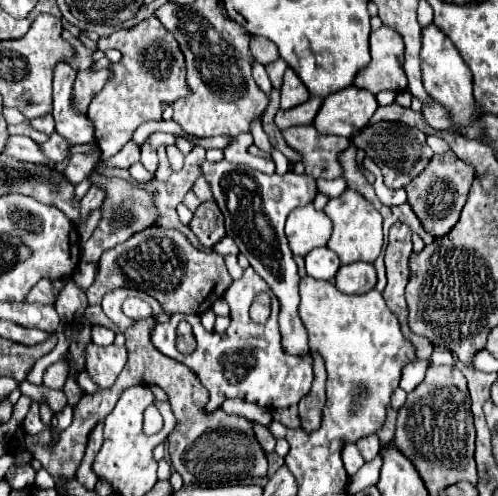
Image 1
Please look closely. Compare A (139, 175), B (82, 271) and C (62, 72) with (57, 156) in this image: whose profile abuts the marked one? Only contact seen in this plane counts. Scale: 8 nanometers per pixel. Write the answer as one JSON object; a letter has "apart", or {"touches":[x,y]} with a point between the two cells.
{"A":"apart","B":"apart","C":{"touches":[64,137]}}

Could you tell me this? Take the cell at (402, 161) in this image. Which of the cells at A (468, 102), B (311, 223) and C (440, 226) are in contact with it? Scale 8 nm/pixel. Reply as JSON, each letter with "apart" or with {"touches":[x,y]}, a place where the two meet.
{"A":"apart","B":"apart","C":{"touches":[420,173]}}

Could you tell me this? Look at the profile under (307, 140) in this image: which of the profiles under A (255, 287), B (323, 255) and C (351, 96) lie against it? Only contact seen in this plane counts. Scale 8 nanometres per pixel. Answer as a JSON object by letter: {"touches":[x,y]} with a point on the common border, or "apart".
{"A":"apart","B":"apart","C":{"touches":[329,134]}}

